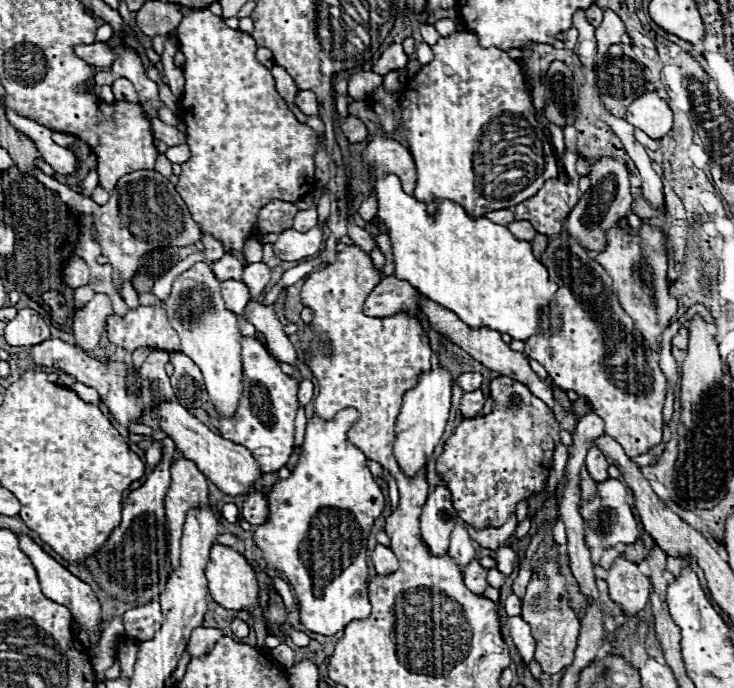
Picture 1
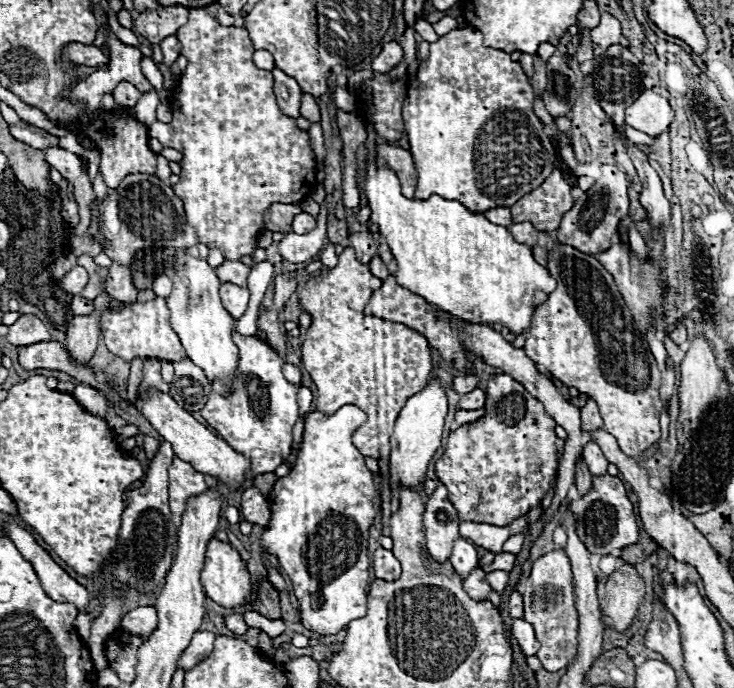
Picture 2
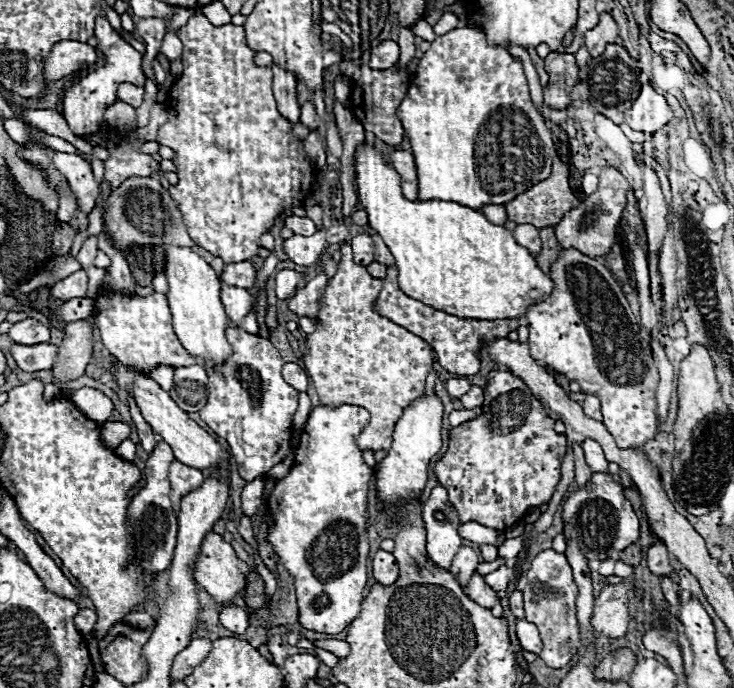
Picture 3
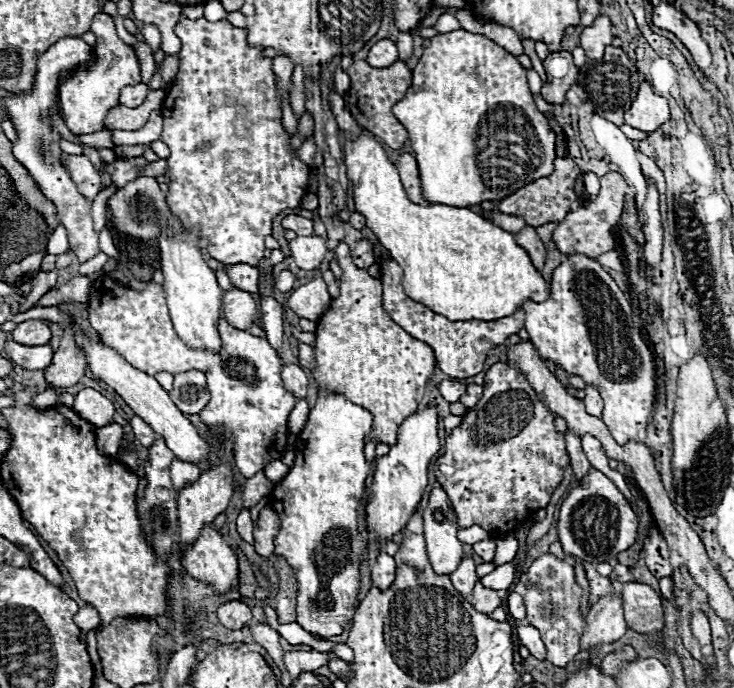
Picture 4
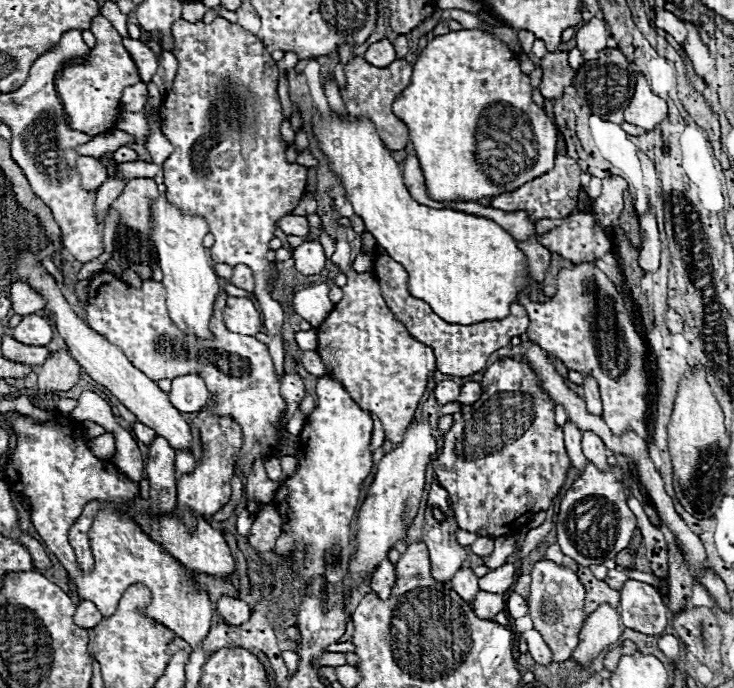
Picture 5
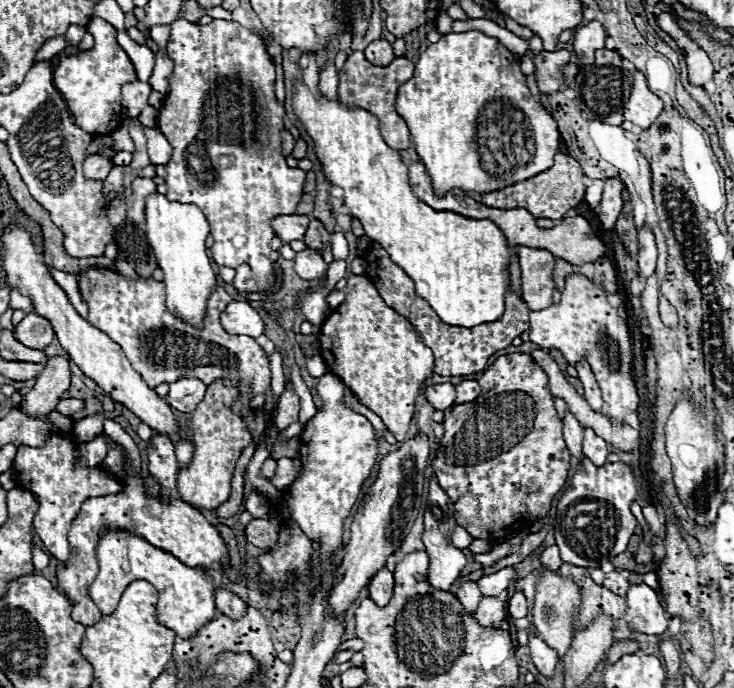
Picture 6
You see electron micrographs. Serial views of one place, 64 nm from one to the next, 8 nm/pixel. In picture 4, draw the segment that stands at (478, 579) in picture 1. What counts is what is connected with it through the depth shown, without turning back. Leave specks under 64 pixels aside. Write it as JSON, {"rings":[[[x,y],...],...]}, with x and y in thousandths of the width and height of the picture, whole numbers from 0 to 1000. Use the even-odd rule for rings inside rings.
{"rings":[[[654,846],[649,849],[649,855],[646,855],[646,860],[640,863],[640,869],[635,869],[651,890],[657,890],[657,892],[670,892],[676,884],[681,884],[684,881],[684,869],[678,866],[678,860],[676,858],[665,858],[665,855],[659,855]]]}

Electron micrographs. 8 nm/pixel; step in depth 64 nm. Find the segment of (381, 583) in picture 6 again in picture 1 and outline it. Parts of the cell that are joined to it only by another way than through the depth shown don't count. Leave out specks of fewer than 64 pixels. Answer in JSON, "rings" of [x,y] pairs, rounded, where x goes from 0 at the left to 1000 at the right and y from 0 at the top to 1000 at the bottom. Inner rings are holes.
{"rings":[[[515,791],[510,797],[510,802],[507,802],[507,820],[512,826],[512,834],[518,834],[518,837],[529,837],[529,834],[534,834],[534,831],[542,828],[540,808],[534,805],[531,797],[526,797],[520,791]]]}

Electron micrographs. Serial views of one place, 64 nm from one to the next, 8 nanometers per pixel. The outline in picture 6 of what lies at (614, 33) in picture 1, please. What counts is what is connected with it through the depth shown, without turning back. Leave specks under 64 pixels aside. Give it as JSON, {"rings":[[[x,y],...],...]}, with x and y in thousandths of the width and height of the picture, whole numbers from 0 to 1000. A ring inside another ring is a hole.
{"rings":[[[807,29],[798,38],[785,44],[785,49],[779,55],[782,78],[793,87],[793,93],[807,93],[809,76],[815,70],[823,70],[823,58],[826,58],[826,49],[823,49],[820,35],[815,29]]]}

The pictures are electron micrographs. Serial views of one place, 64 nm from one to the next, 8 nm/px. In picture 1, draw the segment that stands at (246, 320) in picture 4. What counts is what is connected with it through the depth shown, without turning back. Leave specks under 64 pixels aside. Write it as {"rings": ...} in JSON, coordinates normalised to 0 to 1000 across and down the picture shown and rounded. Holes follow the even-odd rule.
{"rings":[[[308,407],[302,410],[302,430],[308,439],[308,448],[316,451],[322,459],[327,459],[341,436],[338,419],[332,410],[322,410],[322,407]]]}

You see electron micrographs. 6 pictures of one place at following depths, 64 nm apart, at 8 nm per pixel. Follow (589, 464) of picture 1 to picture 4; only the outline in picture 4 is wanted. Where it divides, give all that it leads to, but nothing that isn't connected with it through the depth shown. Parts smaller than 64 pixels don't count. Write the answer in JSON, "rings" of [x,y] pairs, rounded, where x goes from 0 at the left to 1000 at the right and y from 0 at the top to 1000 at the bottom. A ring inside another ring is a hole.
{"rings":[[[796,631],[796,634],[793,634],[793,651],[796,651],[796,660],[801,663],[804,674],[807,674],[812,683],[823,686],[831,698],[837,698],[837,703],[847,712],[847,718],[858,727],[858,733],[861,733],[864,741],[869,744],[869,738],[866,738],[866,733],[864,733],[864,721],[861,721],[861,715],[856,712],[856,706],[853,706],[853,701],[850,701],[850,692],[842,689],[839,683],[834,683],[834,680],[828,677],[828,663],[823,660],[820,645],[815,642],[815,637],[809,637],[809,634],[804,634],[804,631]]]}

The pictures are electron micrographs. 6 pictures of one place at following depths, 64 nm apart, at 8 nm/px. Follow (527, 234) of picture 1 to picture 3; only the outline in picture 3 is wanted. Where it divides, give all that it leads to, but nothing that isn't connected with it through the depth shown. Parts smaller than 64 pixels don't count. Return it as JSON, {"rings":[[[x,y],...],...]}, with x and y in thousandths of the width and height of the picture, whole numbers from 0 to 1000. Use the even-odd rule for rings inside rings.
{"rings":[[[706,326],[700,331],[700,346],[703,346],[706,355],[717,358],[725,372],[736,369],[738,352],[736,352],[736,343],[733,343],[733,331],[728,331],[725,326]]]}

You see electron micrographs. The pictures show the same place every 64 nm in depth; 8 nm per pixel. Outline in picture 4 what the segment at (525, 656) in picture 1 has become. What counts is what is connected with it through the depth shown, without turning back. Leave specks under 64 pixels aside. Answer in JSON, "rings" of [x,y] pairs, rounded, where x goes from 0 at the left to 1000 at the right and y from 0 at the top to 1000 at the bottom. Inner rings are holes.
{"rings":[[[708,910],[708,913],[706,913],[706,927],[708,927],[708,933],[722,945],[722,951],[725,951],[728,956],[744,959],[744,939],[741,939],[741,933],[736,930],[736,919],[733,919],[728,910]]]}

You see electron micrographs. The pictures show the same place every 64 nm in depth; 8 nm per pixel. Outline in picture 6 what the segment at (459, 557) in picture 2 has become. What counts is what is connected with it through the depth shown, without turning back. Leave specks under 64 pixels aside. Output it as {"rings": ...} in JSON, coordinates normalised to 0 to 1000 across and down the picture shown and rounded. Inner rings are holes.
{"rings":[[[635,846],[635,849],[629,849],[621,866],[624,866],[629,884],[632,884],[638,892],[649,892],[649,884],[651,884],[651,878],[654,878],[654,872],[657,872],[657,863],[654,863],[649,846]]]}

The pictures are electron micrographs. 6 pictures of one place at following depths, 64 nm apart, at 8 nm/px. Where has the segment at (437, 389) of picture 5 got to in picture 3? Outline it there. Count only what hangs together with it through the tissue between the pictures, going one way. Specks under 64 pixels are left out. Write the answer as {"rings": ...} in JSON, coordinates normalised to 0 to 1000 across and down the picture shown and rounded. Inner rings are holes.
{"rings":[[[613,549],[613,552],[608,552],[608,558],[605,558],[608,570],[610,570],[613,578],[619,578],[619,581],[629,578],[629,576],[640,567],[640,561],[643,561],[643,558],[640,558],[635,549]]]}

